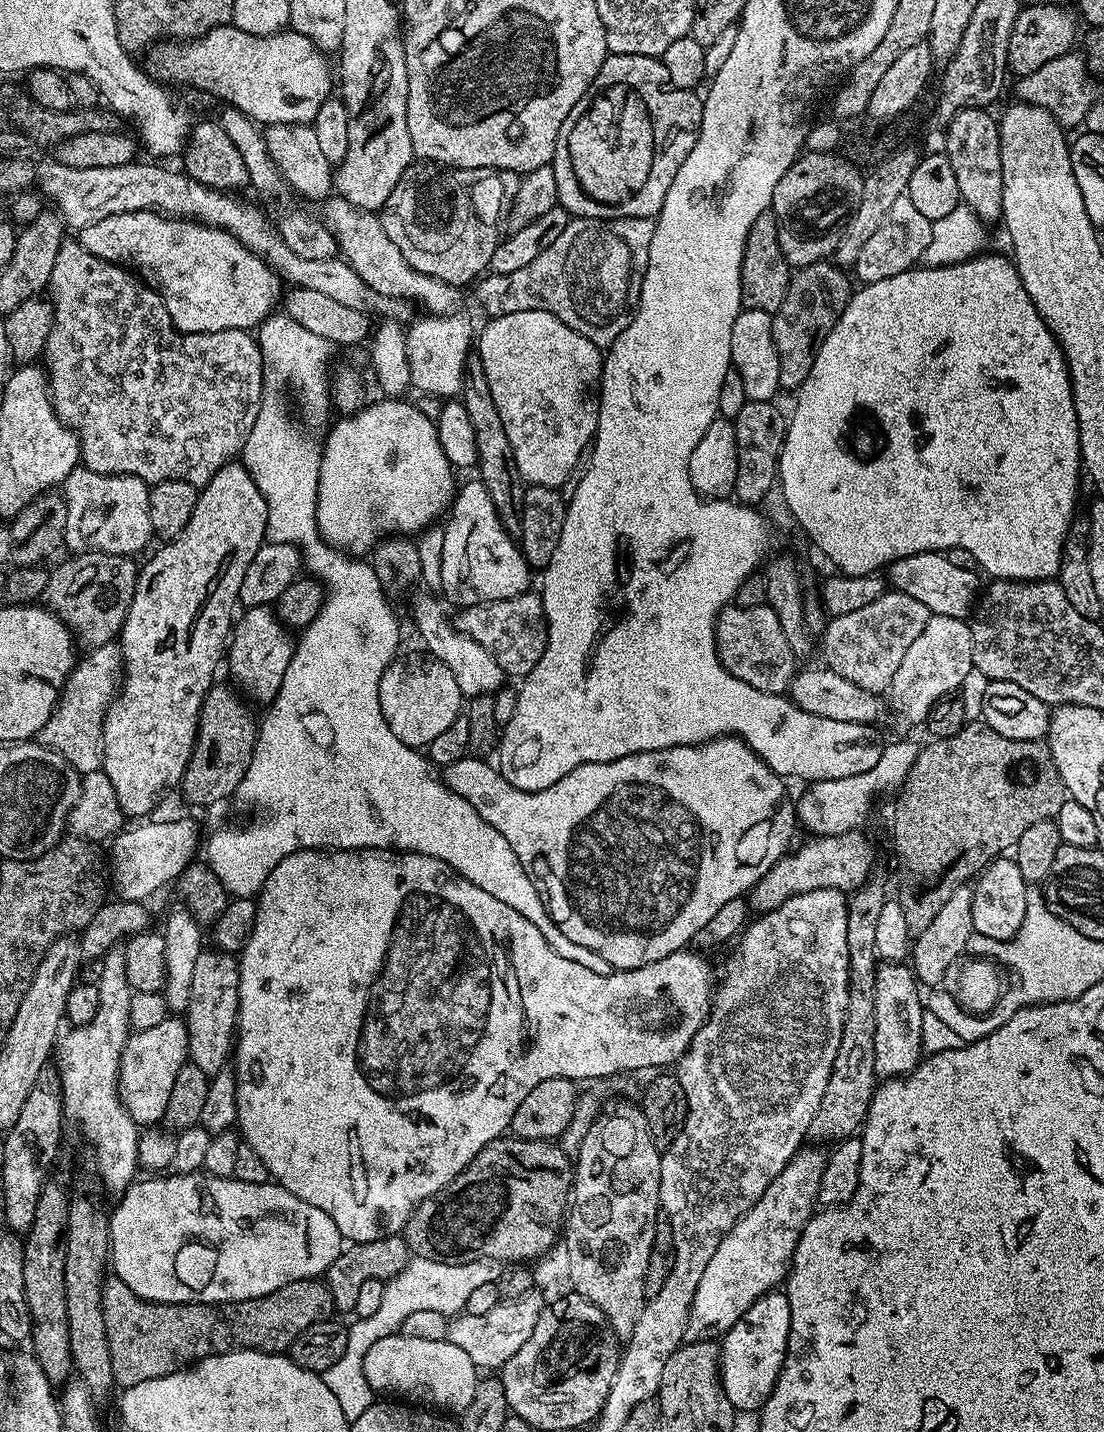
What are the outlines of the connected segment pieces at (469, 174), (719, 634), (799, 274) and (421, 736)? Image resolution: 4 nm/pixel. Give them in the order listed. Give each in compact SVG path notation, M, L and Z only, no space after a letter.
M420 162L394 186L379 218L386 234L390 234L390 242L402 250L414 270L461 286L467 280L475 281L488 268L502 239L502 213L506 208L503 179L494 168L449 168Z
M729 606L724 608L716 617L716 653L720 655L720 661L724 669L737 676L742 682L759 692L768 692L771 696L779 696L789 691L792 677L798 671L798 658L790 650L790 642L782 630L782 622L778 614L772 608L736 608Z
M832 262L807 264L791 273L786 298L782 298L782 306L778 306L772 316L772 333L774 346L778 350L778 378L781 389L798 390L806 382L810 366L814 366L818 345L826 342L826 334L834 330L838 318L852 298L854 284L850 276L848 281L848 276L849 273L845 269Z
M428 654L423 655L412 656L409 660L393 660L382 674L378 688L382 714L390 730L394 730L402 742L417 750L434 742L434 738L438 738L438 734L442 734L442 730L446 730L446 726L450 726L450 722L462 714L458 678L454 678L454 674L442 661Z

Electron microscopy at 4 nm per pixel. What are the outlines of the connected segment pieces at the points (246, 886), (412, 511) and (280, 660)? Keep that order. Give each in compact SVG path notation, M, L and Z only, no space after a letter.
M284 820L284 828L272 828L272 824L260 824L260 828L248 828L240 826L240 828L220 828L208 840L208 845L203 845L202 856L206 861L208 868L214 870L214 874L218 878L218 882L222 882L222 886L227 890L229 897L232 898L252 898L259 893L260 888L266 882L266 878L270 874L270 870L274 870L274 866L278 866L278 862L282 862L282 858L286 858L292 852L299 852L296 847L296 836L304 836L304 832L292 832L292 828L296 828L296 820Z
M380 398L377 404L365 403L358 412L344 414L339 417L340 421L328 432L328 437L322 440L322 451L320 453L320 473L318 474L318 490L316 491L316 525L320 535L332 545L333 548L347 550L352 554L368 554L376 547L378 541L385 534L420 534L449 511L454 499L454 493L458 488L458 480L452 477L454 467L444 453L444 448L439 442L439 430L437 421L431 416L428 417L422 409L408 398Z
M271 607L244 608L241 613L241 616L239 613L238 619L235 621L230 643L226 649L226 668L228 664L228 672L232 675L231 683L249 701L255 702L257 705L268 705L275 699L278 690L282 689L282 678L286 678L286 670L292 661L294 636L276 617L275 611Z

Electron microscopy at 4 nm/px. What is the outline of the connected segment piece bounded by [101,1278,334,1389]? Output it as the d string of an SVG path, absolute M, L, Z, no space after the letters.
M115 1278L103 1281L101 1309L104 1311L106 1338L113 1362L113 1378L121 1389L146 1382L150 1378L162 1378L172 1372L181 1371L197 1360L208 1356L220 1356L223 1352L237 1352L252 1348L256 1352L284 1354L291 1349L294 1338L318 1322L333 1315L332 1295L323 1279L290 1282L265 1296L249 1300L230 1300L226 1304L156 1304L136 1296L126 1282Z

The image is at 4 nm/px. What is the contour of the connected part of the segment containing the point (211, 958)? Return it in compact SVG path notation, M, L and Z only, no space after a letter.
M205 950L198 954L198 962L194 962L194 979L190 981L190 1002L186 1009L186 1023L188 1026L188 1060L194 1066L198 1066L198 1070L202 1070L202 1074L206 1074L210 1078L216 1076L229 1063L230 1057L234 1052L234 1037L236 1035L236 1020L240 1016L240 961L231 952L222 952L219 950Z

